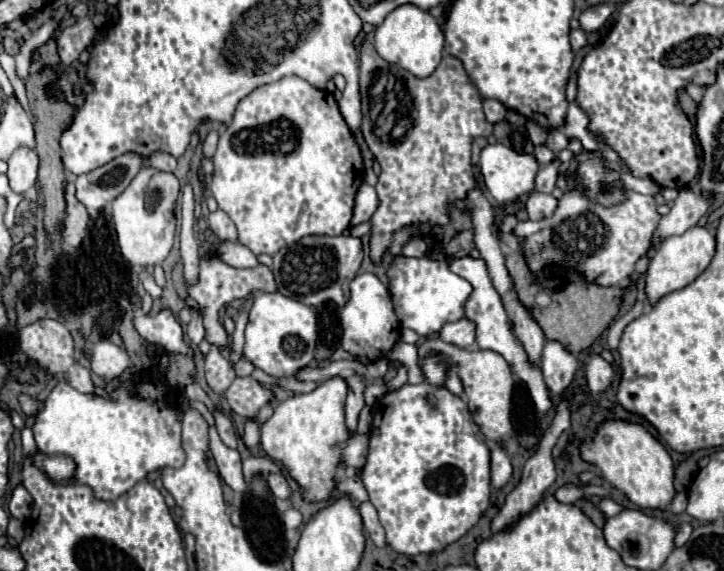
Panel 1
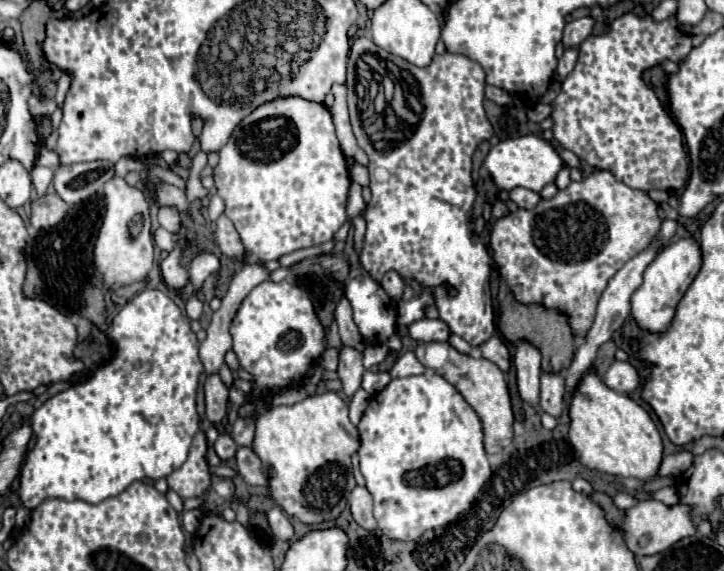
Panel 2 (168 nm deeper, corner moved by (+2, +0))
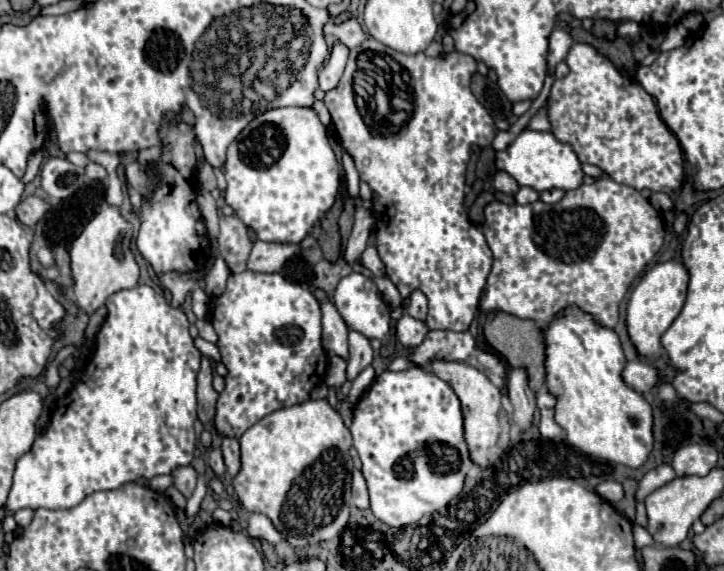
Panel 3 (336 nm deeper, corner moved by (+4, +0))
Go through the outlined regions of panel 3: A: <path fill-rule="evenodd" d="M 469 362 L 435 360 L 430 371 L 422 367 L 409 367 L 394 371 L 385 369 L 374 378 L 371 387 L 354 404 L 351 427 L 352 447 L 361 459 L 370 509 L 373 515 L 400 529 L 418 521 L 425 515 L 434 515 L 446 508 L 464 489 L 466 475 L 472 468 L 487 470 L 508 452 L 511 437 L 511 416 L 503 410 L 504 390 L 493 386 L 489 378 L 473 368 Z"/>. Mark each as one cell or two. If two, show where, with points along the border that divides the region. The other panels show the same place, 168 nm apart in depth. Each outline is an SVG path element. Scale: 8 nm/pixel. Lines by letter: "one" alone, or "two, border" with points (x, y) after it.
A: two, border (429, 371), (440, 377), (458, 399), (462, 413), (463, 437), (468, 456), (475, 467)

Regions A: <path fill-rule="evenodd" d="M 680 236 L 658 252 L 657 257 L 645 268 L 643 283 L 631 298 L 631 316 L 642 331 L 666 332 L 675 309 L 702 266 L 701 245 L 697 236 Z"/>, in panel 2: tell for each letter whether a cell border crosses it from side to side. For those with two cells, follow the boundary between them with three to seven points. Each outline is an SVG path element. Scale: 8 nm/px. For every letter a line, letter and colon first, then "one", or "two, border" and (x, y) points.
A: one

